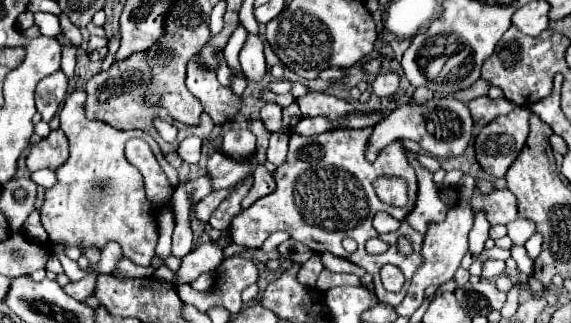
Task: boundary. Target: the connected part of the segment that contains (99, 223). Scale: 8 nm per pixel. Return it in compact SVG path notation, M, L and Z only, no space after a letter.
M75 90L63 104L61 110L61 130L69 138L69 158L63 166L55 170L57 184L45 190L45 200L41 206L41 224L49 234L49 240L63 242L67 246L97 246L103 248L105 242L113 240L121 246L123 254L139 266L149 266L155 256L157 246L157 208L151 206L143 194L143 178L135 166L131 166L123 156L123 146L129 138L143 138L157 162L163 166L169 182L177 186L179 178L175 168L163 158L157 142L143 130L115 130L113 126L87 120L83 112L85 92Z

